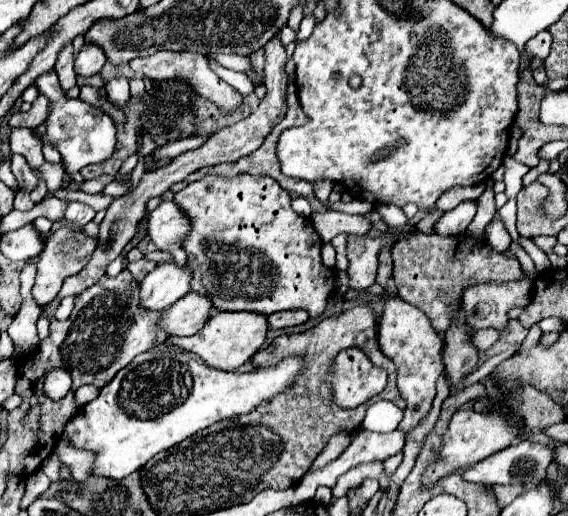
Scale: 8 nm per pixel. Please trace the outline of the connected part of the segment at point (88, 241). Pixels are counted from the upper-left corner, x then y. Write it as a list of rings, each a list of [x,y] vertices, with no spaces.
[[[60,228],[56,230],[48,240],[46,240],[46,246],[44,246],[44,252],[40,256],[40,262],[38,262],[38,274],[36,274],[36,284],[32,288],[32,298],[36,300],[36,304],[40,308],[48,306],[60,292],[60,286],[62,286],[62,280],[66,276],[72,276],[76,272],[80,272],[86,262],[88,262],[88,254],[92,256],[96,248],[96,238],[92,236],[86,236],[82,234],[80,230],[72,230],[72,228]]]

